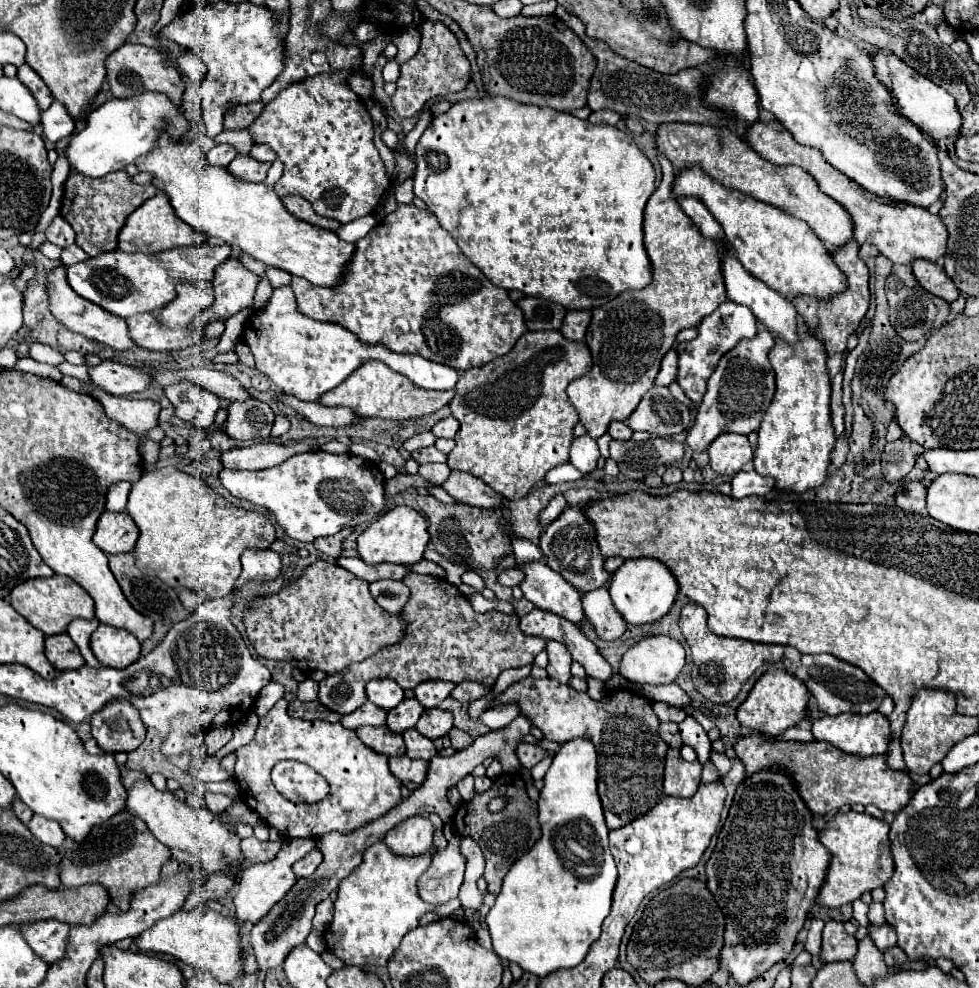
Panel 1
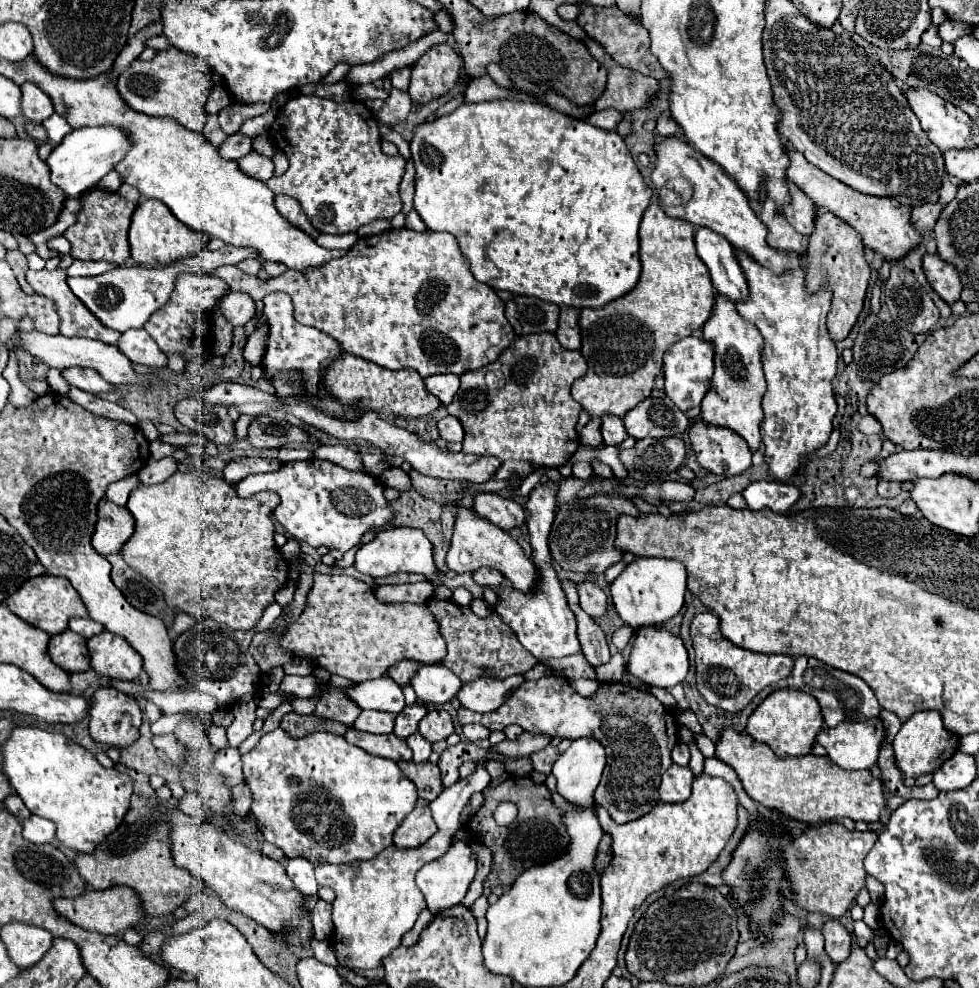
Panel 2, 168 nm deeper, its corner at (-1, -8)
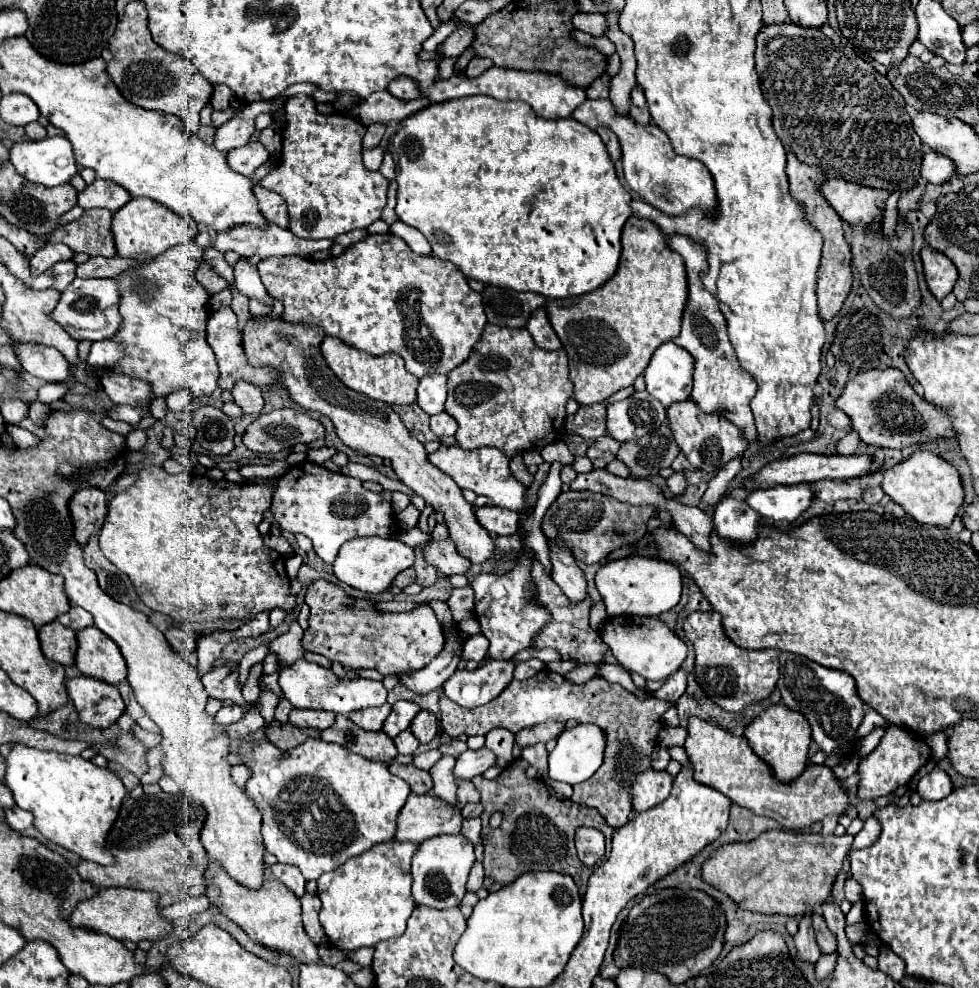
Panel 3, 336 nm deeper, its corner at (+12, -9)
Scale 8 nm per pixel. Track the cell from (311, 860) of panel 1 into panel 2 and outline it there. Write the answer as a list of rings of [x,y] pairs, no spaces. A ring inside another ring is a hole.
[[[287,859],[285,863],[287,867],[287,875],[291,877],[291,881],[295,883],[295,887],[303,893],[303,895],[317,895],[319,885],[315,881],[313,875],[313,865],[305,859]]]

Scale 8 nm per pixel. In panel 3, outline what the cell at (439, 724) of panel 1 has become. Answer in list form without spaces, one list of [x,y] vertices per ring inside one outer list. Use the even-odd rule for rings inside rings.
[[[420,710],[420,712],[416,714],[416,718],[412,720],[410,730],[412,730],[412,734],[414,734],[422,744],[428,744],[428,742],[438,734],[436,716],[430,714],[428,710]]]

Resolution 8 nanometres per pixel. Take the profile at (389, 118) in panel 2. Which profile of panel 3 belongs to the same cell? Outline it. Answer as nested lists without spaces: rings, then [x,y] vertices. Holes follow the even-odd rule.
[[[374,122],[372,126],[368,126],[366,136],[364,136],[364,148],[378,146],[382,136],[384,136],[384,132],[386,132],[386,124],[382,124],[382,122]]]

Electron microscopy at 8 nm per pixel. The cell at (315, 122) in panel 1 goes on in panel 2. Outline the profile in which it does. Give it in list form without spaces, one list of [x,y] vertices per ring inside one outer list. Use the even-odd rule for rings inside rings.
[[[293,95],[283,107],[279,109],[279,115],[271,127],[279,149],[289,157],[289,169],[283,175],[267,181],[267,187],[275,195],[283,193],[295,197],[301,203],[301,209],[309,217],[311,225],[319,233],[331,235],[353,233],[361,225],[377,219],[391,219],[401,211],[399,183],[405,173],[405,159],[399,155],[389,157],[381,151],[379,127],[371,109],[367,109],[359,101],[335,103],[317,95]]]

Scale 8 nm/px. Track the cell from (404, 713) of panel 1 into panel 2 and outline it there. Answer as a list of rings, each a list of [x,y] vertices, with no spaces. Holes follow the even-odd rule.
[[[413,703],[413,705],[407,705],[395,719],[395,735],[401,737],[401,739],[407,739],[411,733],[417,731],[417,725],[419,721],[427,715],[427,707],[421,705],[421,703]]]

